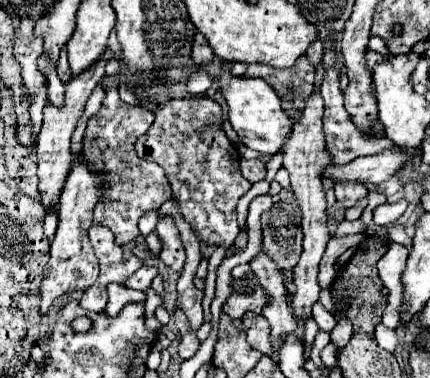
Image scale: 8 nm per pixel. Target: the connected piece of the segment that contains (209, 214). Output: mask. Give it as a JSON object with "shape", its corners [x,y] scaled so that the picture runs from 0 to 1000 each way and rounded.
{"shape":[[[479,249],[405,259],[372,280],[358,307],[358,328],[312,381],[316,407],[335,423],[372,434],[400,503],[405,481],[419,481],[442,503],[437,524],[414,524],[409,534],[423,577],[451,603],[470,640],[530,656],[558,619],[549,587],[549,534],[581,503],[586,487],[558,460],[558,413],[549,397],[526,397],[549,386],[530,370],[516,339],[521,296],[512,275]]]}

